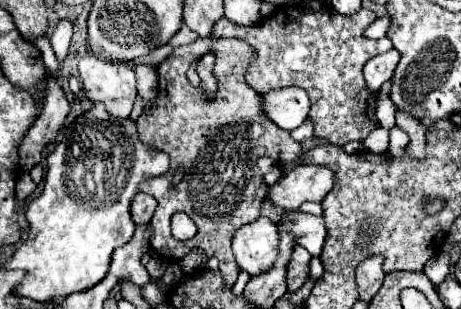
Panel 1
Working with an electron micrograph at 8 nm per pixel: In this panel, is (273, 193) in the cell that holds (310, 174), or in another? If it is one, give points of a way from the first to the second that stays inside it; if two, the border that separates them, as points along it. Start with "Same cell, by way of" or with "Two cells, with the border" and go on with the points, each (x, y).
Same cell, by way of (294, 189)

